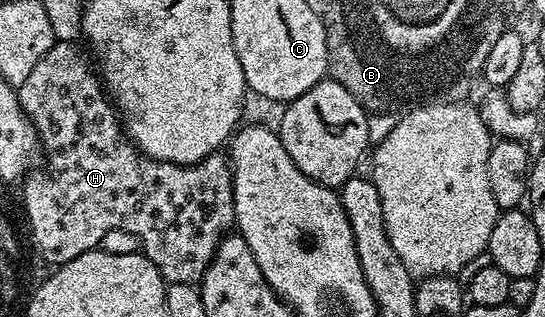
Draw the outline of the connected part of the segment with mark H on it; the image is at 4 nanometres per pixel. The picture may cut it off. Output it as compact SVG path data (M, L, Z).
M56 42L52 49L38 62L27 75L26 80L18 87L18 95L22 110L28 116L28 121L36 128L39 147L48 155L49 172L40 172L37 176L29 175L23 181L24 202L22 201L22 211L29 220L29 230L31 232L31 243L36 244L38 256L45 260L48 266L59 266L78 258L78 254L86 254L100 248L102 238L110 234L110 230L126 230L140 239L140 246L143 255L147 256L150 262L162 274L162 278L168 284L196 284L203 280L204 272L210 266L214 254L218 250L221 240L226 233L235 225L236 215L234 214L234 190L232 189L232 169L227 159L223 160L223 155L213 154L206 157L197 164L171 164L161 160L151 160L144 155L131 140L128 139L123 127L121 117L118 115L111 99L106 95L106 89L101 77L96 76L88 69L88 64L84 61L82 53L76 49L75 43Z

